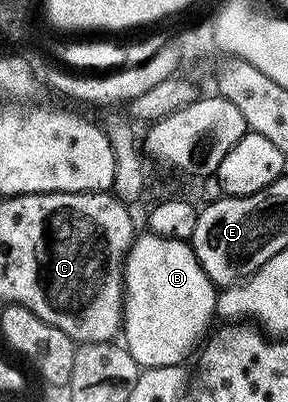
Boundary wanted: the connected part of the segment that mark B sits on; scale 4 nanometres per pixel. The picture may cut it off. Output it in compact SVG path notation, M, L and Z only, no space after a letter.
M150 231L144 235L134 239L125 259L123 340L142 369L177 366L187 361L189 351L210 331L218 289L213 288L214 277L199 266L192 243L168 240Z

